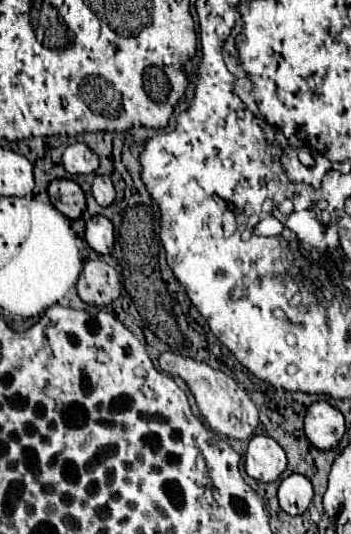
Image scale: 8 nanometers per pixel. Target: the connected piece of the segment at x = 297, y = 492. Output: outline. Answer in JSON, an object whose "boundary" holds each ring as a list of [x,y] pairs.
{"boundary":[[[291,474],[291,476],[283,478],[279,484],[277,498],[279,498],[279,506],[287,514],[291,514],[291,516],[303,514],[313,500],[313,488],[311,488],[309,478],[301,476],[301,474]]]}

